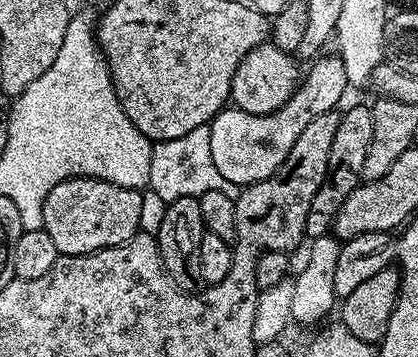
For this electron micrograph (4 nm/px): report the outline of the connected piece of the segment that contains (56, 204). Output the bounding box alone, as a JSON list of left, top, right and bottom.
[42,175,142,255]

